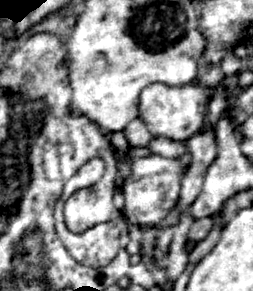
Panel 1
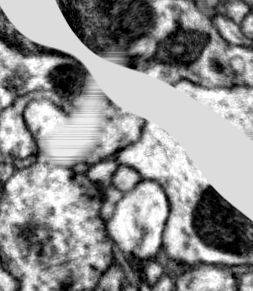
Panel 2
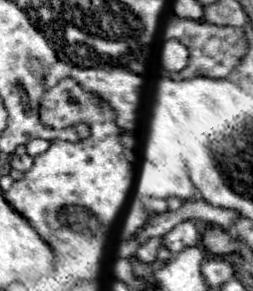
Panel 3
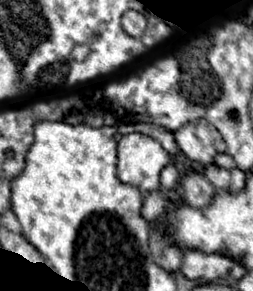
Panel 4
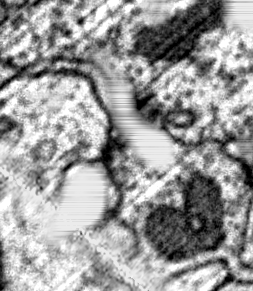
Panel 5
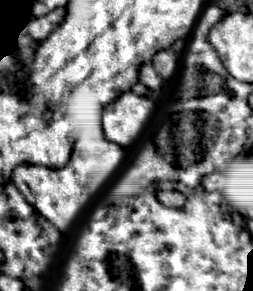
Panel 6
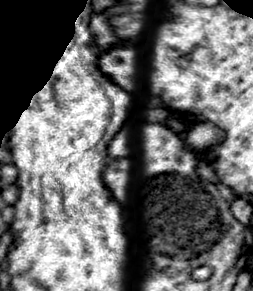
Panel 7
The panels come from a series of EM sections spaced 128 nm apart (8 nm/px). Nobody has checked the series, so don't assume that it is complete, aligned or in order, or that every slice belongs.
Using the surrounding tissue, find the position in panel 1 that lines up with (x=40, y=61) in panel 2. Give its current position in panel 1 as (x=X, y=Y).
(x=24, y=228)

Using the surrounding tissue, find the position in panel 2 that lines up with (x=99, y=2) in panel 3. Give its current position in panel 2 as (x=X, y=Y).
(x=96, y=9)

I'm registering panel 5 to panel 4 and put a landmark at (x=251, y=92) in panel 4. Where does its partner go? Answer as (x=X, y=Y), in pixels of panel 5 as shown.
(x=183, y=277)

